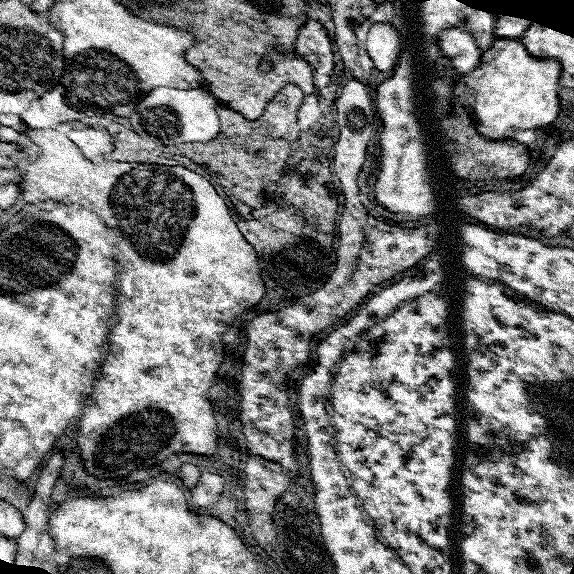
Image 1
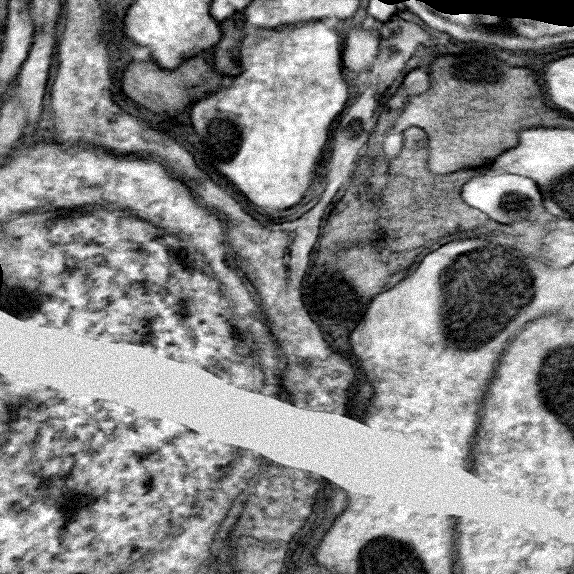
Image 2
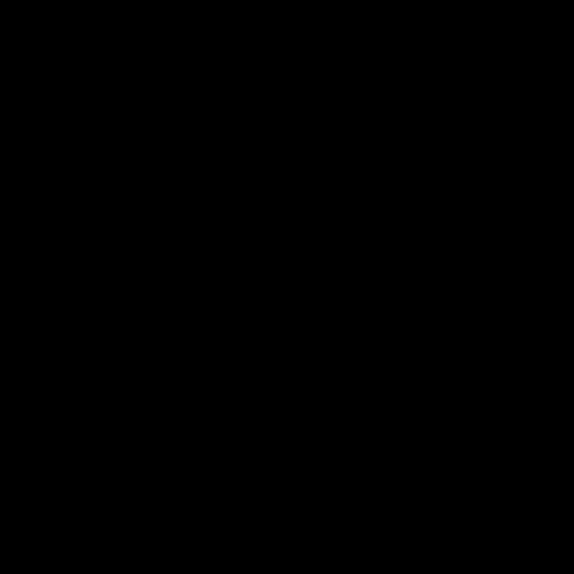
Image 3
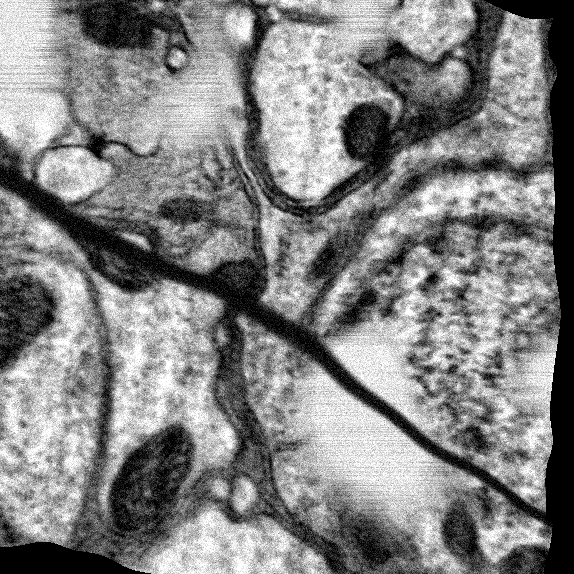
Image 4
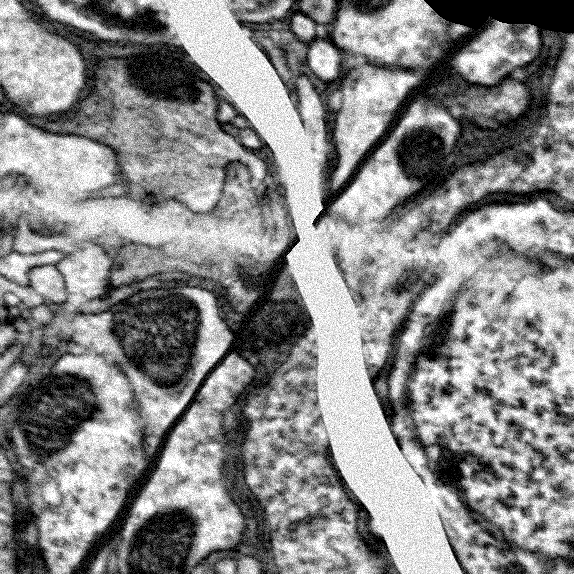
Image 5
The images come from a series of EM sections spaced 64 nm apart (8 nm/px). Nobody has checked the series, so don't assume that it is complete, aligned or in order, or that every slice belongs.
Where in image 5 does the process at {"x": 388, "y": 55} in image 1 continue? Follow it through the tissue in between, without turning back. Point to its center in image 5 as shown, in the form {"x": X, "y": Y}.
{"x": 324, "y": 60}

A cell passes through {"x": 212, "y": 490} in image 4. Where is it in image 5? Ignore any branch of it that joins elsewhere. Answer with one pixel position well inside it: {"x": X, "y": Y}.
{"x": 228, "y": 569}

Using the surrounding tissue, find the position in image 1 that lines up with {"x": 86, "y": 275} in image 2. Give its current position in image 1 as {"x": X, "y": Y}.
{"x": 491, "y": 351}

